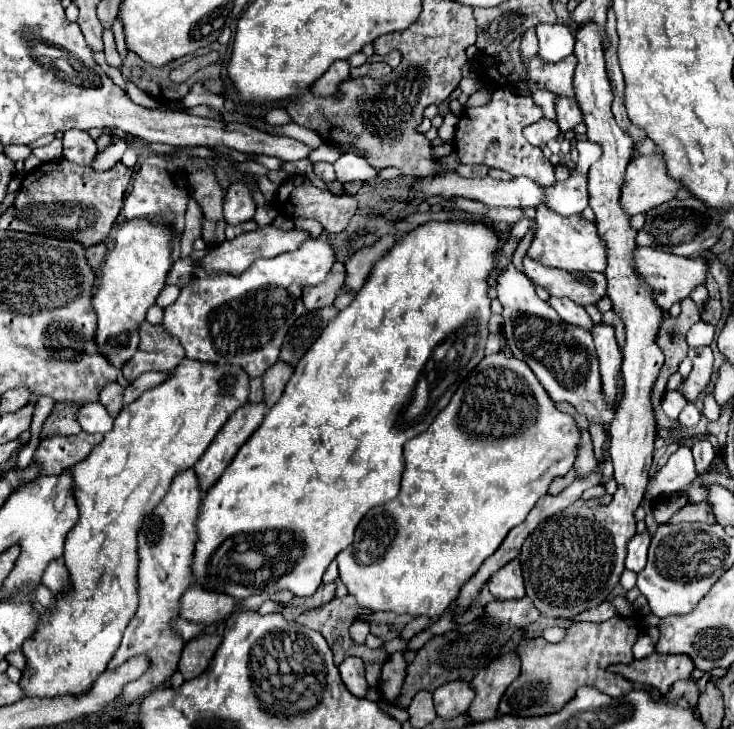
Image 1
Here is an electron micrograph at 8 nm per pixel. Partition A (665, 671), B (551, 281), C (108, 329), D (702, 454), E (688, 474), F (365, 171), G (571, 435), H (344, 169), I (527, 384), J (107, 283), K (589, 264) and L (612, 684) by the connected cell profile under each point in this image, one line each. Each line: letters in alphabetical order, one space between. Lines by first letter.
A
B
C J
D
E
F H
G I
K
L

